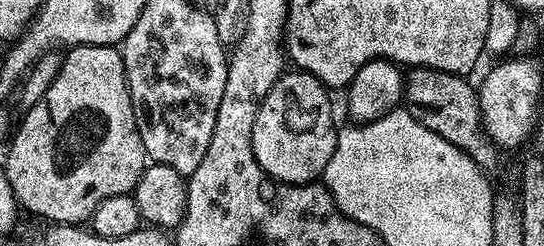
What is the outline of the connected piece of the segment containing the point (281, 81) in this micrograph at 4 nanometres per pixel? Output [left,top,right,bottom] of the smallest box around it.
[251,71,338,185]

